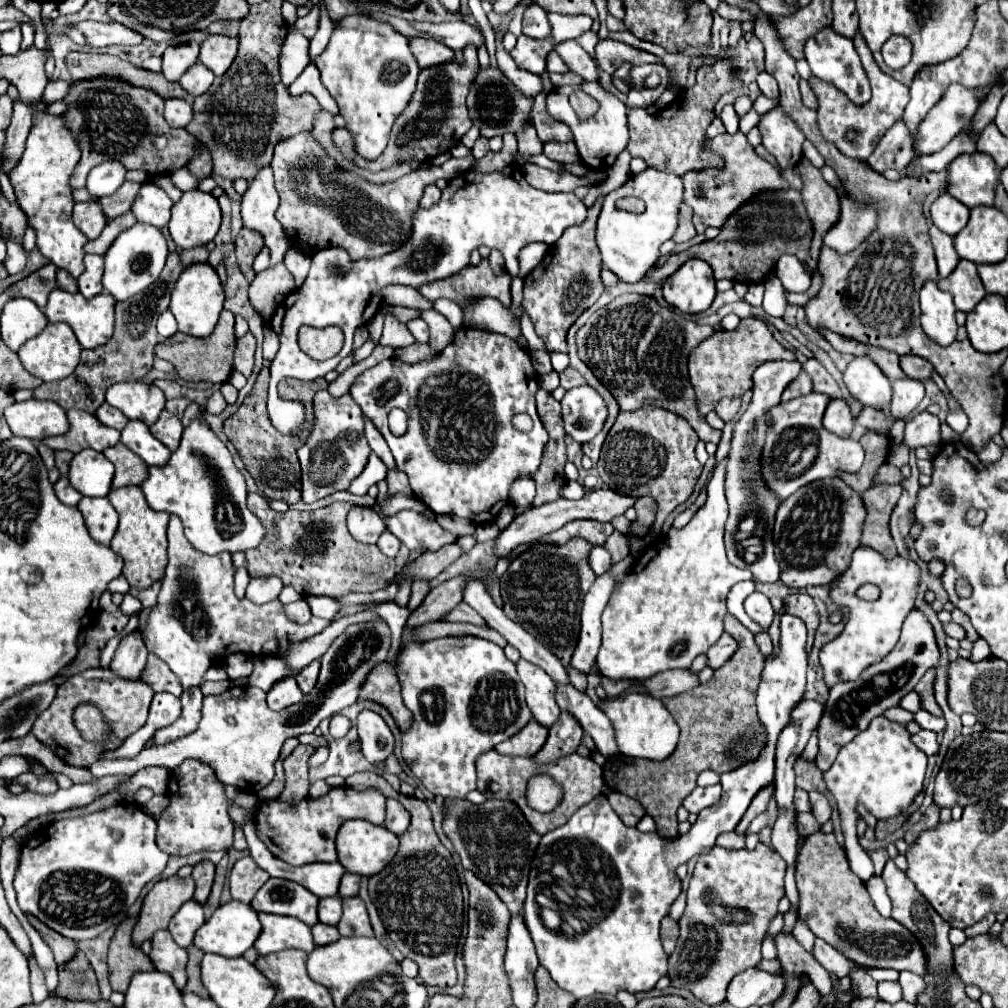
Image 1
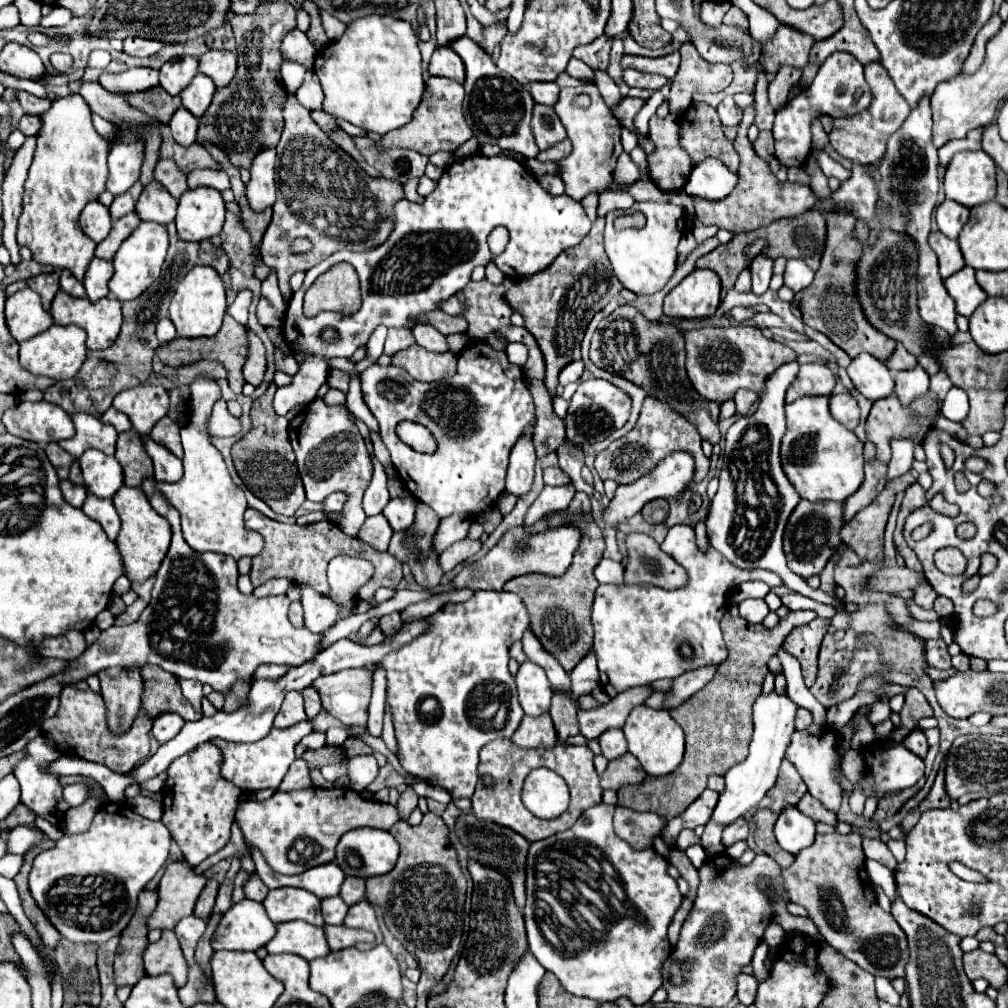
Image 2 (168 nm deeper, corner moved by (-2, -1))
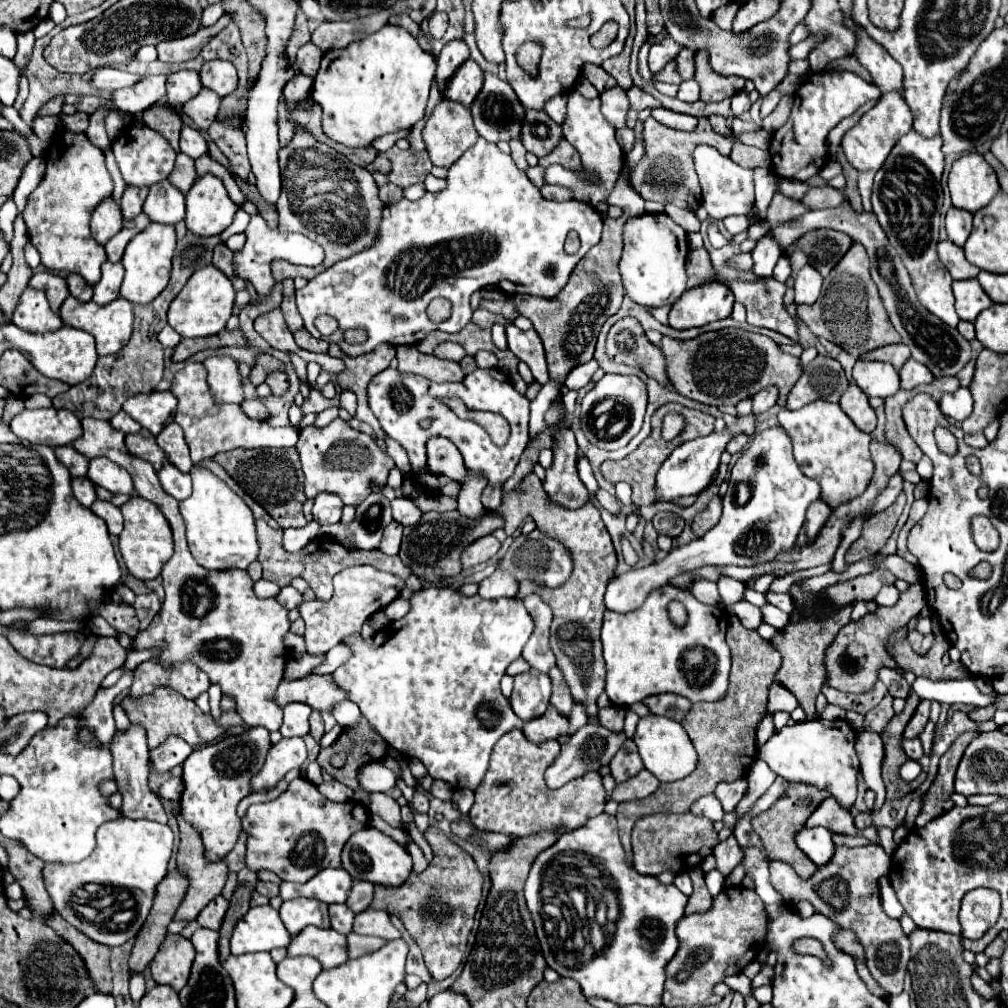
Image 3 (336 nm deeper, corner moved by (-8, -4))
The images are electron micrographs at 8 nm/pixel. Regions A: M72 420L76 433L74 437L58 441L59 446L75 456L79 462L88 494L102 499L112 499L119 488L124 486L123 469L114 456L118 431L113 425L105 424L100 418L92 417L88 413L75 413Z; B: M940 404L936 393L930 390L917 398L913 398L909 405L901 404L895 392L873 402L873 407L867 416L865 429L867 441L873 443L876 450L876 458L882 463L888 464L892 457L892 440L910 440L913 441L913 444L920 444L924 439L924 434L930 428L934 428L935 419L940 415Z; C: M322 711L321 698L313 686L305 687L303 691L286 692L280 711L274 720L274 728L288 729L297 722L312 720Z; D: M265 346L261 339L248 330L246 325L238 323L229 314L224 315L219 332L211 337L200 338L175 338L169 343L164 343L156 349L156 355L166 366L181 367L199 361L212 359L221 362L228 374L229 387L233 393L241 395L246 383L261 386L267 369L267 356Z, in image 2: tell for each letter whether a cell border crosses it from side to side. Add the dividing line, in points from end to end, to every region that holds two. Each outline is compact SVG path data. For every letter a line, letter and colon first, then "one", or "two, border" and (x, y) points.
A: two, border (113, 456), (96, 448), (89, 448), (77, 459)
B: one
C: two, border (300, 691), (303, 698), (304, 713), (308, 719)
D: two, border (248, 330), (248, 355), (241, 369), (246, 382)

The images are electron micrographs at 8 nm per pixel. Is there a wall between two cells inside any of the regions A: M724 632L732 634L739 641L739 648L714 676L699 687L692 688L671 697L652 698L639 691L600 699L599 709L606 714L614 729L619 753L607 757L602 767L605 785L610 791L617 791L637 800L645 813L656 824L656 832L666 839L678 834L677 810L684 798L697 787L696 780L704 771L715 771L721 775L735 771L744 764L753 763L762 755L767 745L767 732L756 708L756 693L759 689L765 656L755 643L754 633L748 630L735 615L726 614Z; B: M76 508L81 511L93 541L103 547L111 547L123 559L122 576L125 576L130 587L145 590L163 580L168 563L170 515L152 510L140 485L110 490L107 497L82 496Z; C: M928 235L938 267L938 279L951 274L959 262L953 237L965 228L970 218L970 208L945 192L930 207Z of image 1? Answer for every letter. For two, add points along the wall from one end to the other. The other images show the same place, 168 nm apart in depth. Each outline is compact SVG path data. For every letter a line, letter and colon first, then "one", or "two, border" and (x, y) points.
A: two, border (660, 699), (679, 728), (674, 749), (660, 760), (619, 753)
B: two, border (107, 497), (117, 514), (116, 529), (109, 544), (110, 546)
C: two, border (930, 224), (936, 225), (952, 237)

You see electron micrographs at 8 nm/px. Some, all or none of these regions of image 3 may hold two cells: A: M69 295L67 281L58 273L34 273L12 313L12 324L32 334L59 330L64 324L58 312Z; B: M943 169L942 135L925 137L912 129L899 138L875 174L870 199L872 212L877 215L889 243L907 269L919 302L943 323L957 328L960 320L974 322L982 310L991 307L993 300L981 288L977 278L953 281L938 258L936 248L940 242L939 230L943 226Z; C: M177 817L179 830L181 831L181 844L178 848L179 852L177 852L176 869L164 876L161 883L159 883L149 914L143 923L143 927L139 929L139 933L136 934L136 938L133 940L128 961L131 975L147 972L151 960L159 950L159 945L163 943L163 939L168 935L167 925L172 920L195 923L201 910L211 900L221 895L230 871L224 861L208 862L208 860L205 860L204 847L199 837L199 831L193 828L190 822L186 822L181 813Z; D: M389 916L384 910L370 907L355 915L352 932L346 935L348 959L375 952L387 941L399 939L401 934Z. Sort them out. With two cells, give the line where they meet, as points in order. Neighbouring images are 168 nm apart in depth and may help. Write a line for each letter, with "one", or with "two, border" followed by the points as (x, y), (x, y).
A: two, border (28, 287), (39, 289), (46, 296), (49, 306), (57, 313)
B: two, border (953, 281), (951, 283), (951, 290), (954, 297), (954, 307), (960, 319)
C: two, border (176, 869), (187, 881), (187, 886), (182, 899), (172, 915), (172, 919)
D: two, border (352, 931), (354, 930), (359, 934), (382, 937), (386, 941)

